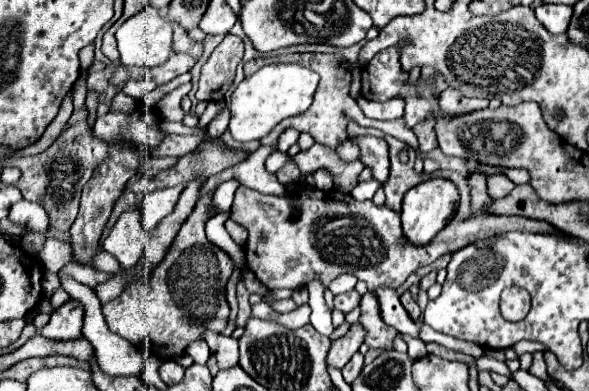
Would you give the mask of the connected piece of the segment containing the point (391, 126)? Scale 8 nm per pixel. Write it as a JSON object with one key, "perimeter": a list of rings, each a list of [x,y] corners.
{"perimeter":[[[403,118],[389,121],[382,121],[383,132],[389,132],[391,135],[402,142],[406,143],[408,146],[418,150],[418,139],[413,133],[412,129],[406,126]]]}

